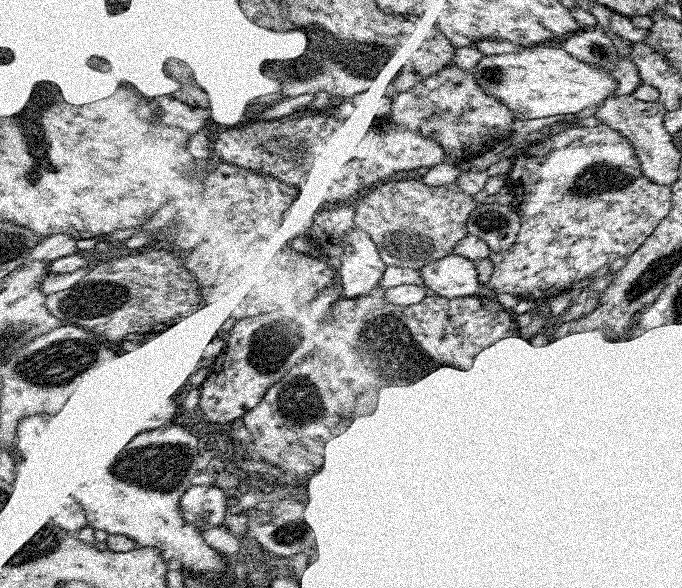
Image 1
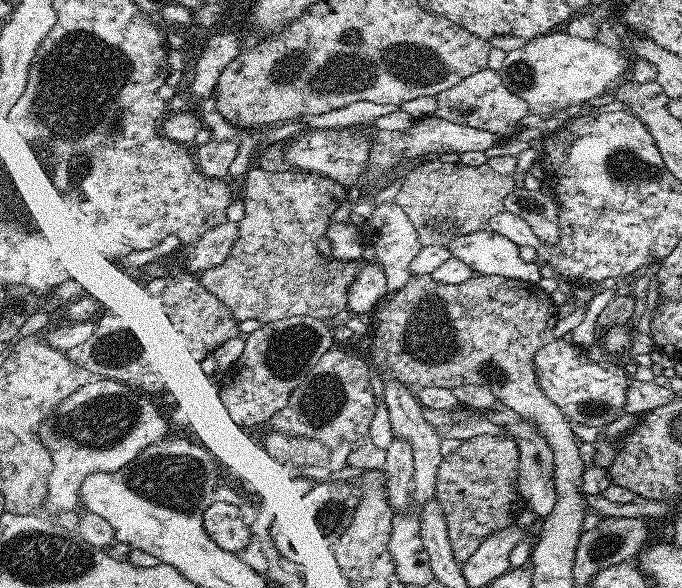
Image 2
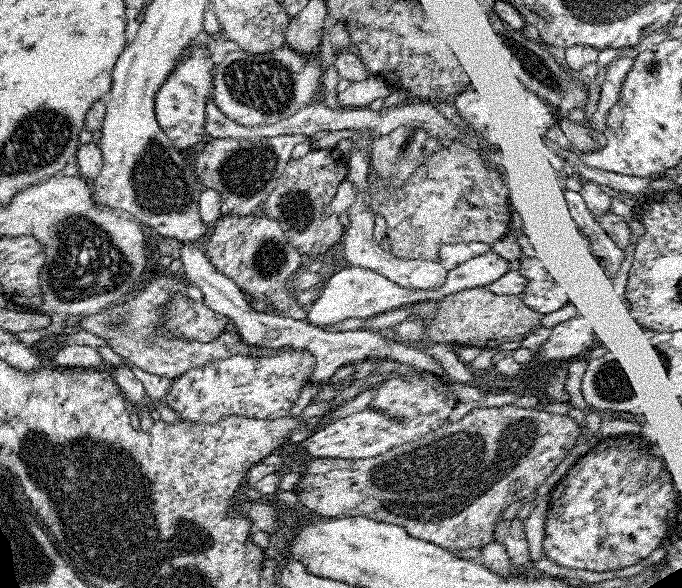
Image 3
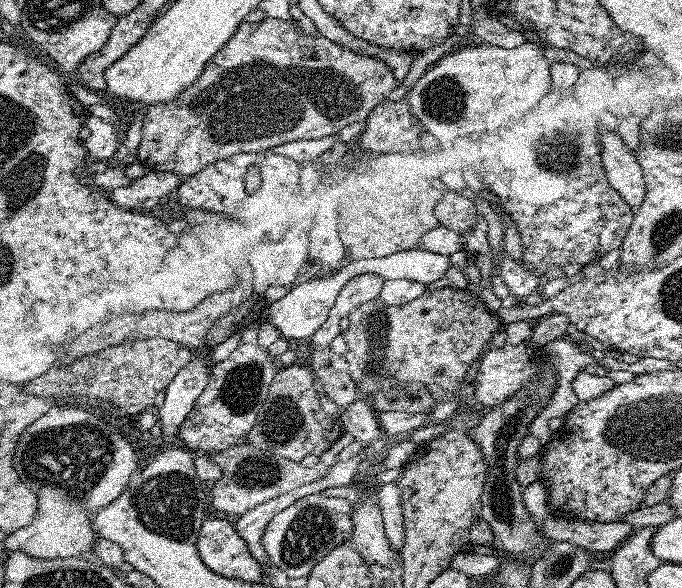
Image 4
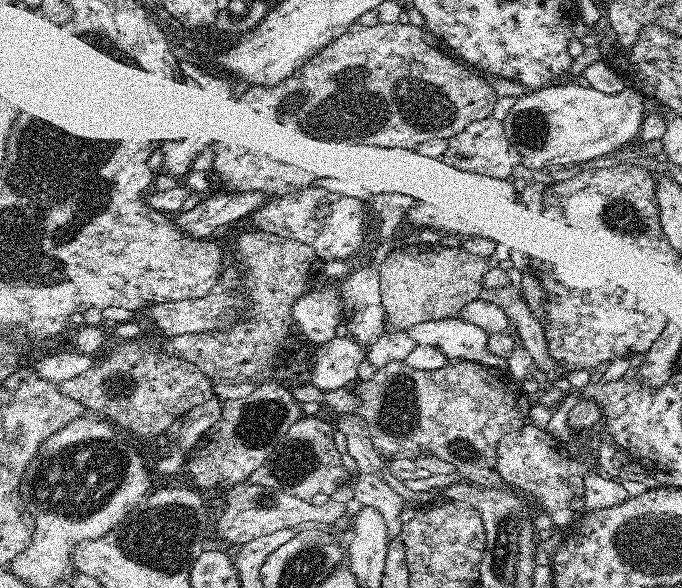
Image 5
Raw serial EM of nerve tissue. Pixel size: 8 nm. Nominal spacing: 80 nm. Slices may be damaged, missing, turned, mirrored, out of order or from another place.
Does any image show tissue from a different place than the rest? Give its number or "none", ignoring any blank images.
none

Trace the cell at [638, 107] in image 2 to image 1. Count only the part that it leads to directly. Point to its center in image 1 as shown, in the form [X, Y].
[640, 120]

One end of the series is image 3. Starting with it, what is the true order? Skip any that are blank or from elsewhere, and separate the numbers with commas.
3, 4, 5, 2, 1

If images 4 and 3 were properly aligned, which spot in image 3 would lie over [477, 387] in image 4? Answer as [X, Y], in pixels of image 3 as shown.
[470, 111]

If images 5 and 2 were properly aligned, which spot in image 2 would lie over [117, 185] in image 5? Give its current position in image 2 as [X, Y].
[132, 111]

